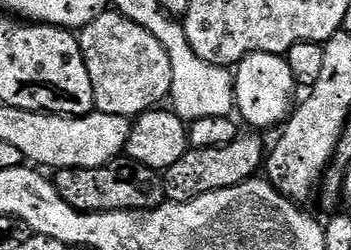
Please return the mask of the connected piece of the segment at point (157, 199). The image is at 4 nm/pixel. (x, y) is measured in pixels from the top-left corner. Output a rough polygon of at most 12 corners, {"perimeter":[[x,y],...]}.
{"perimeter":[[131,160],[55,171],[84,214],[164,205],[161,171]]}

